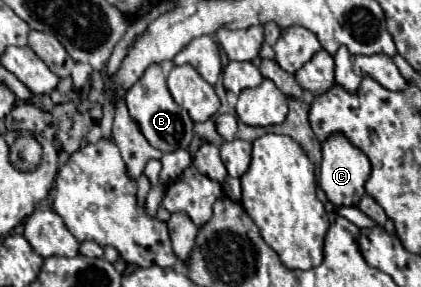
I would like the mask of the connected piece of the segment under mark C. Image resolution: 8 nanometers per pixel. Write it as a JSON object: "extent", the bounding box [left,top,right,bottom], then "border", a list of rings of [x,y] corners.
{"extent":[319,135,371,207],"border":[[[331,135],[323,143],[323,163],[321,163],[321,175],[319,185],[325,191],[327,199],[341,207],[341,205],[357,205],[361,197],[365,195],[365,183],[371,175],[371,163],[363,151],[353,147],[343,135]]]}

